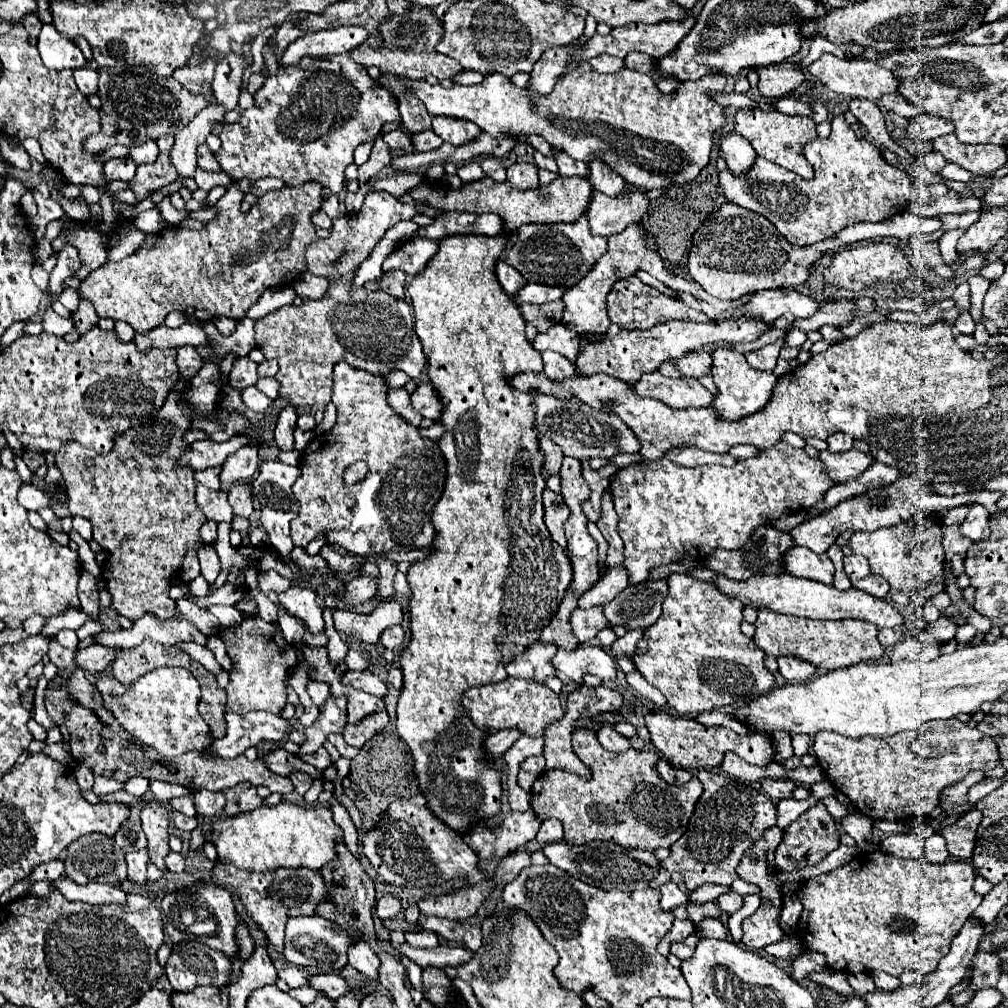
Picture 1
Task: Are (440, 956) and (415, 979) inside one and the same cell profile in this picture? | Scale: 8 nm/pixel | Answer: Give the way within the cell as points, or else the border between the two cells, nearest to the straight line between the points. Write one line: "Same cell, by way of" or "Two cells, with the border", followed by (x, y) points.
Two cells, with the border (397, 952), (403, 955), (403, 957), (407, 957), (409, 961), (413, 961), (413, 963), (416, 963), (417, 965), (419, 965), (419, 967), (423, 968)

